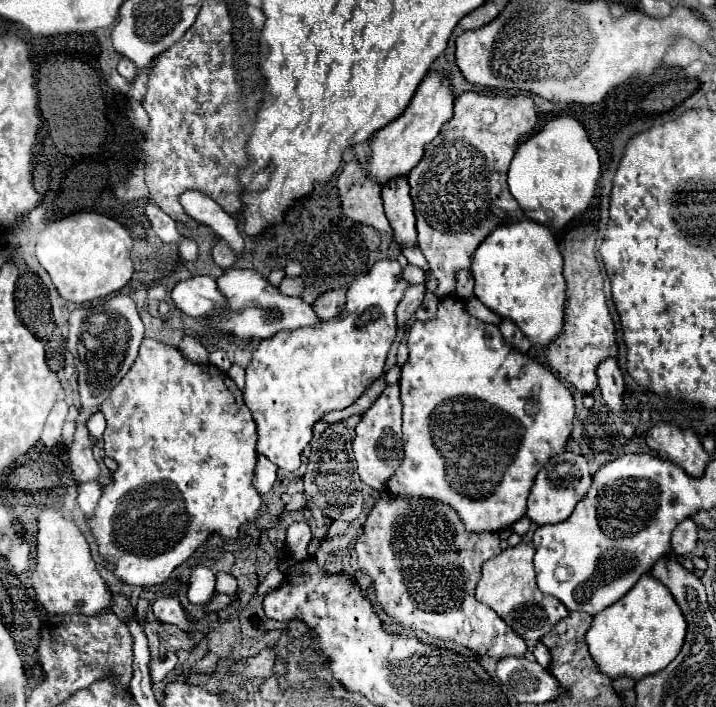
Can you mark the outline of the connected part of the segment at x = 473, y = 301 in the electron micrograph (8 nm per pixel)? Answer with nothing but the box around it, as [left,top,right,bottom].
[464,298,502,324]

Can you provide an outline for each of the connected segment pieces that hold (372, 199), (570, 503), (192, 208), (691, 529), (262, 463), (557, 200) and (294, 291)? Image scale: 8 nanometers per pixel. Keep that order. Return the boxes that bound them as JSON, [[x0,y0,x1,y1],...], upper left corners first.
[[336,162,390,232],[526,450,592,526],[180,190,245,256],[672,520,698,554],[254,456,278,494],[508,116,600,230],[278,278,302,296]]

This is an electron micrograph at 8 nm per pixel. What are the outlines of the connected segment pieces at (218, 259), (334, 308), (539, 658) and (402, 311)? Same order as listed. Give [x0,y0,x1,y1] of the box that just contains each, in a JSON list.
[[212,250,236,270],[312,290,346,320],[534,642,550,668],[396,284,426,326]]

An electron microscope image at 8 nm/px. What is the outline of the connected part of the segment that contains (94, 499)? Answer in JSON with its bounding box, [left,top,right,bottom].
[78,484,100,518]

